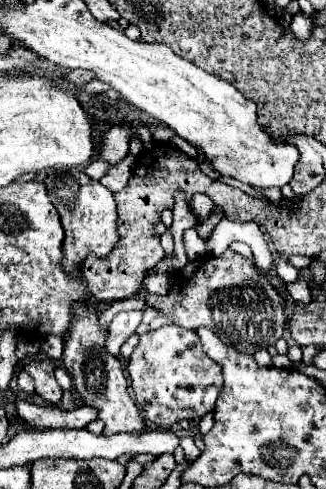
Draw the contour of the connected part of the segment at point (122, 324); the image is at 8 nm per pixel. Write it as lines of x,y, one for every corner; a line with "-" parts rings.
120,312
114,316
108,328
108,338
106,338
106,350
114,356
120,354
120,346
136,332
136,328
142,322
142,312

